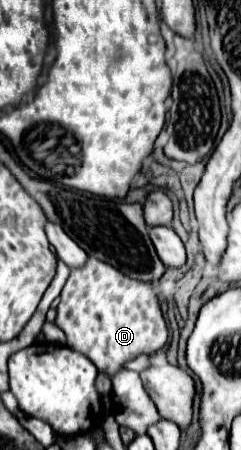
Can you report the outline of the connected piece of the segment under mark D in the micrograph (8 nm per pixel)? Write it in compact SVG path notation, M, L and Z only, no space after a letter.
M88 258L82 268L70 270L56 310L54 324L64 330L68 346L88 356L98 370L110 376L126 360L156 352L168 342L166 320L152 284L134 280L98 258Z

